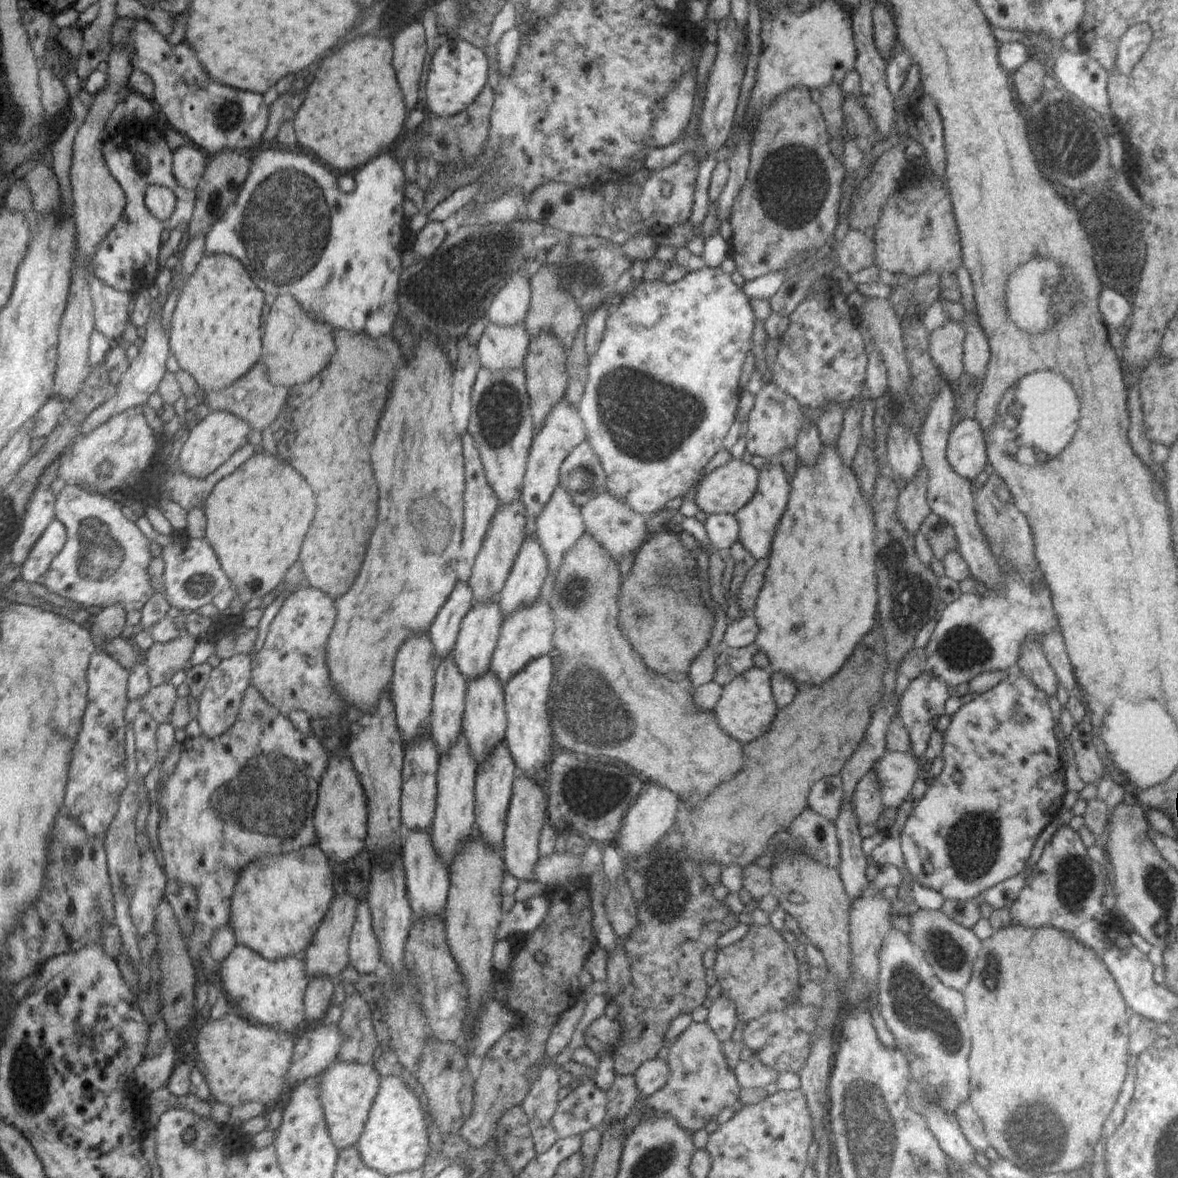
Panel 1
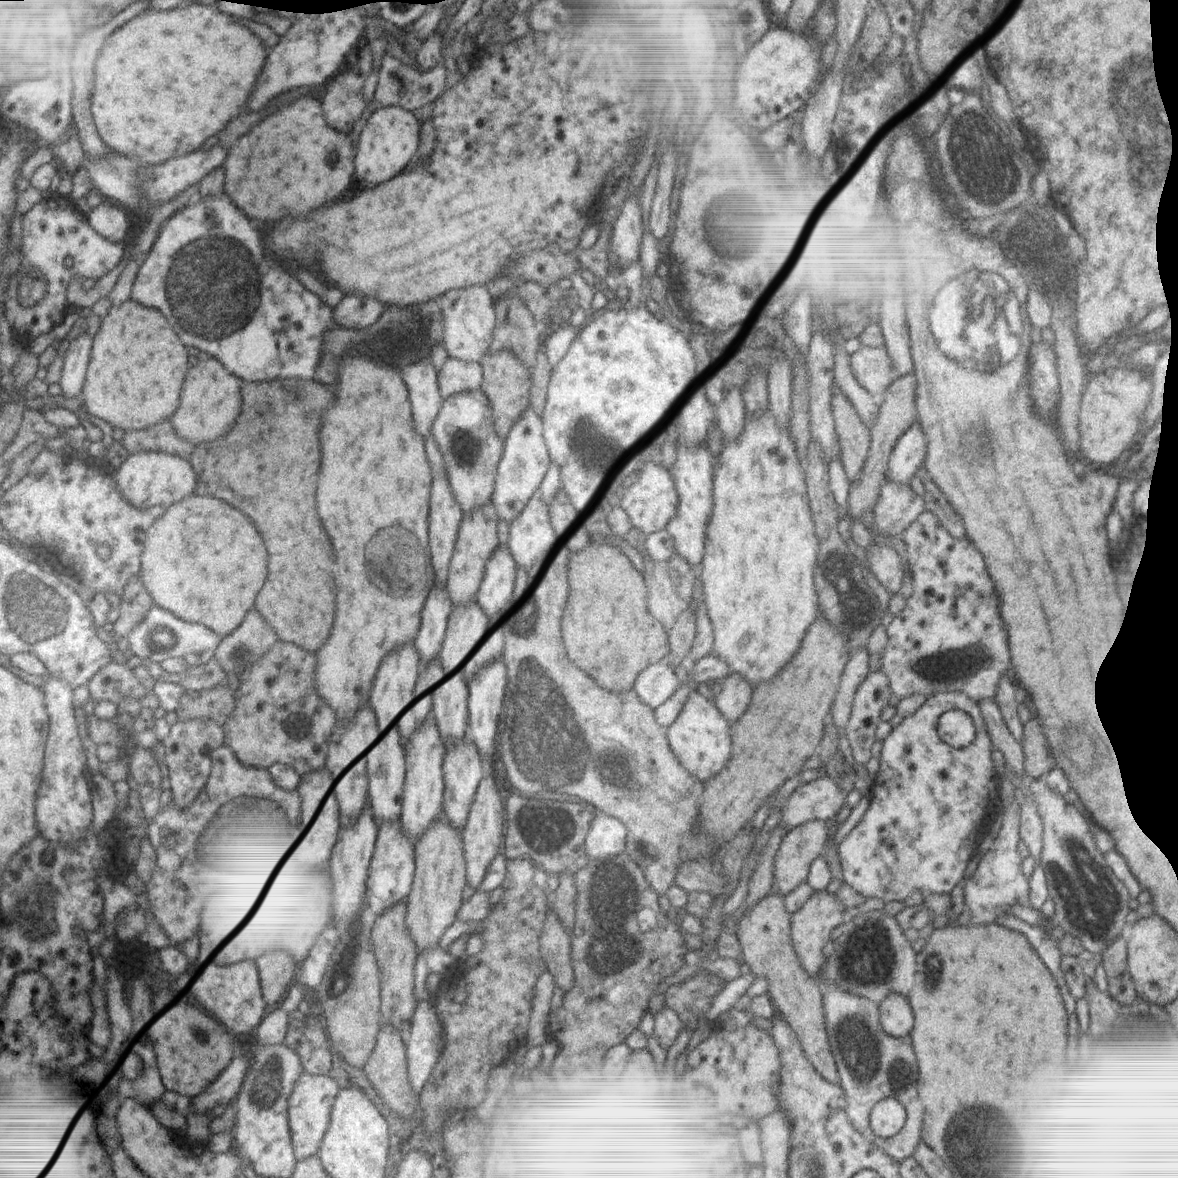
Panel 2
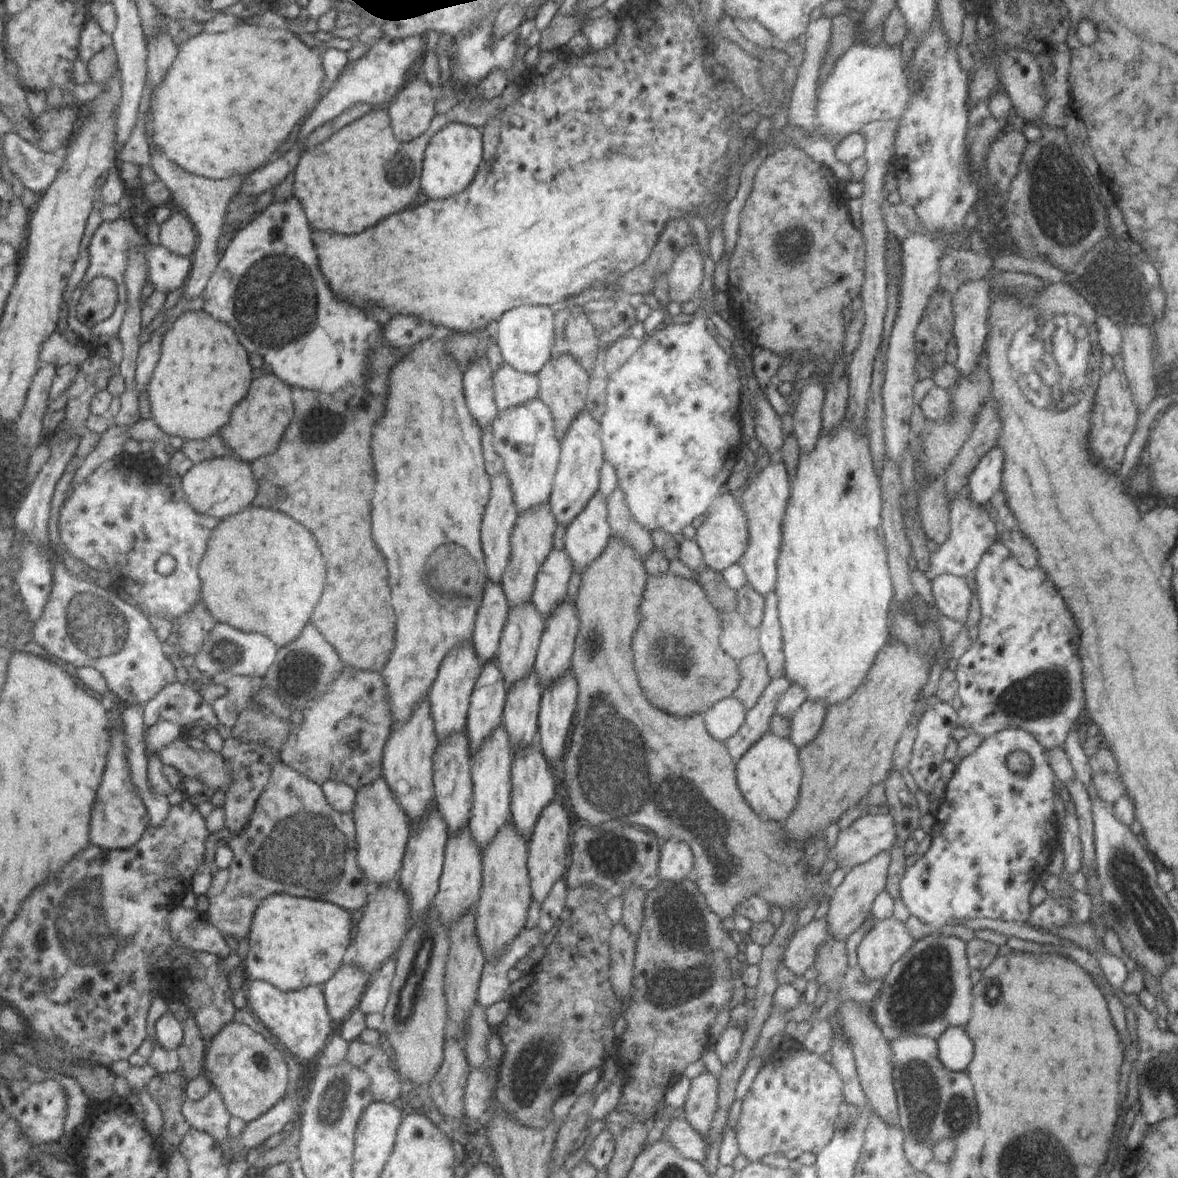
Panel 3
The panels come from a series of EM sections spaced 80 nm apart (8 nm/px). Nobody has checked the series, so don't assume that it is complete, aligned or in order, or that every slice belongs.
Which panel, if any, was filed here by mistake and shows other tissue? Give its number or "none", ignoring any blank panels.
none

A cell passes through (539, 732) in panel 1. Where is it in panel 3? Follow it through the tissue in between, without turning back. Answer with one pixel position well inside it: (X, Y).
(559, 703)

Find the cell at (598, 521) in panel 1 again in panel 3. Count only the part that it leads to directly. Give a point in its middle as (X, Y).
(624, 526)

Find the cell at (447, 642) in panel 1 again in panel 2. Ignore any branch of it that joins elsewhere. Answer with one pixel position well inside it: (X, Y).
(437, 608)

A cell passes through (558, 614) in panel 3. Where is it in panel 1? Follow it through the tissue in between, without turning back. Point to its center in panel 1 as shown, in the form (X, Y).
(527, 635)

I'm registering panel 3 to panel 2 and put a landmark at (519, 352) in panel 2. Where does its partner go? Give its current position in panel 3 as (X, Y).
(578, 367)

